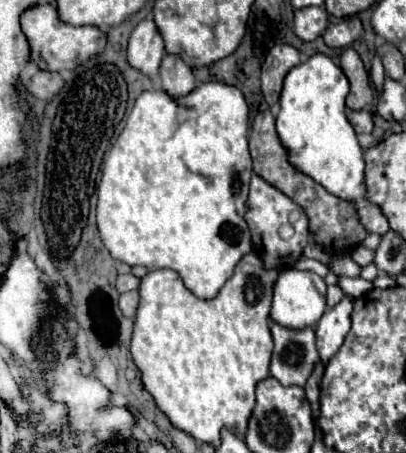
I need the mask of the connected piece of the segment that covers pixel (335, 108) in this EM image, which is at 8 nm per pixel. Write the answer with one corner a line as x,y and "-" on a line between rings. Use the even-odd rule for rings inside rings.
315,53
307,61
295,65
285,77
285,85
283,85
283,93
281,93
281,109
277,115
277,133
279,133
279,139
283,141
283,145
287,145
287,151
291,153
291,163
299,171
309,175
317,183
321,183
329,193
335,193
337,197
347,199
347,201
355,201
359,219
363,221
367,231
373,233
373,229
375,229
375,233
379,231
379,235
385,235
389,231
387,219
383,217
382,211
377,205
369,203
364,198
363,167
365,167
365,163
363,163
363,149
357,143
357,135
347,121
345,112
347,93
349,93
349,81
347,81
345,73
341,71
341,67
335,65
331,61
331,57
327,57
325,53

